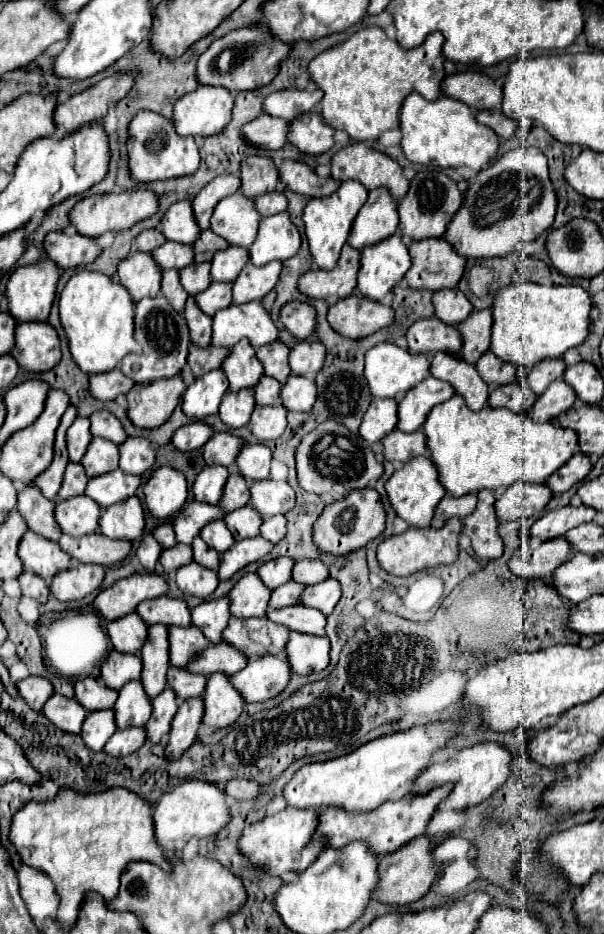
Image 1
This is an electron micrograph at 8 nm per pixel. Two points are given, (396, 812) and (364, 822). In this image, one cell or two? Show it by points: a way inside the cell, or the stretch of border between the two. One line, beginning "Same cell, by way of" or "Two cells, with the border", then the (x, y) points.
Same cell, by way of (380, 817)

